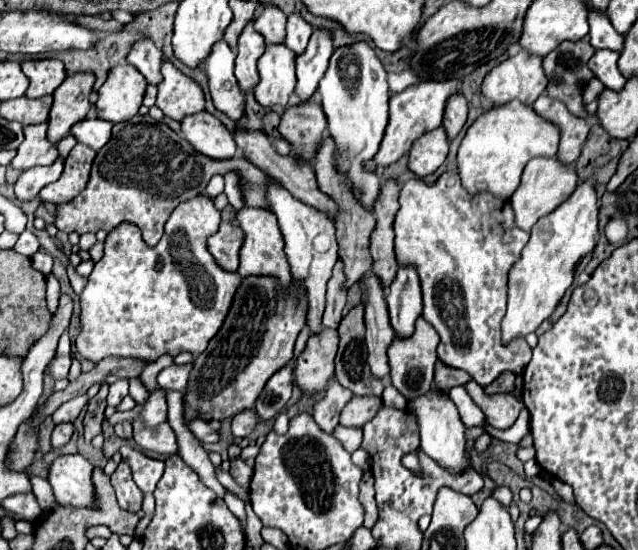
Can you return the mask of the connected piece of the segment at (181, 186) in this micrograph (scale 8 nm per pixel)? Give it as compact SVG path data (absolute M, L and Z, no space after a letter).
M135 115L129 121L113 125L109 143L93 161L89 185L73 201L57 207L55 225L65 233L77 231L81 235L87 231L97 233L99 229L111 231L121 221L131 221L143 231L145 243L155 245L163 235L163 225L169 213L181 201L203 193L203 185L207 185L215 173L223 175L231 169L241 175L245 205L269 207L265 199L267 175L247 159L209 159L197 153L183 135L169 129L163 121L155 121L149 115Z

